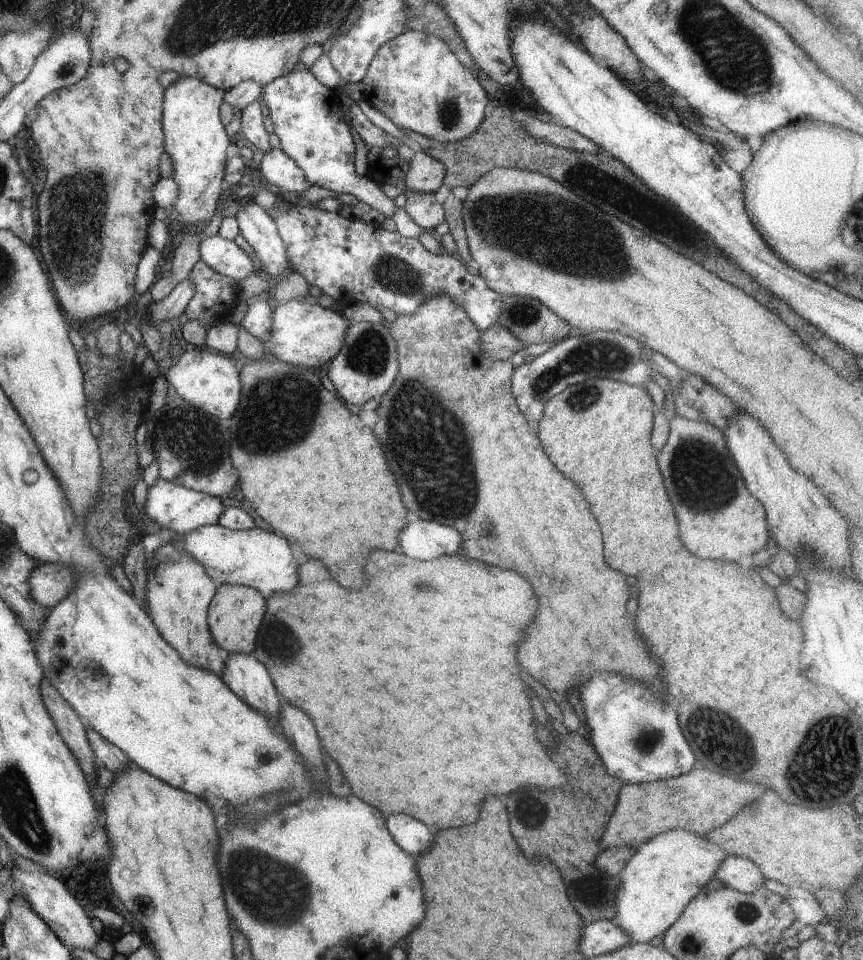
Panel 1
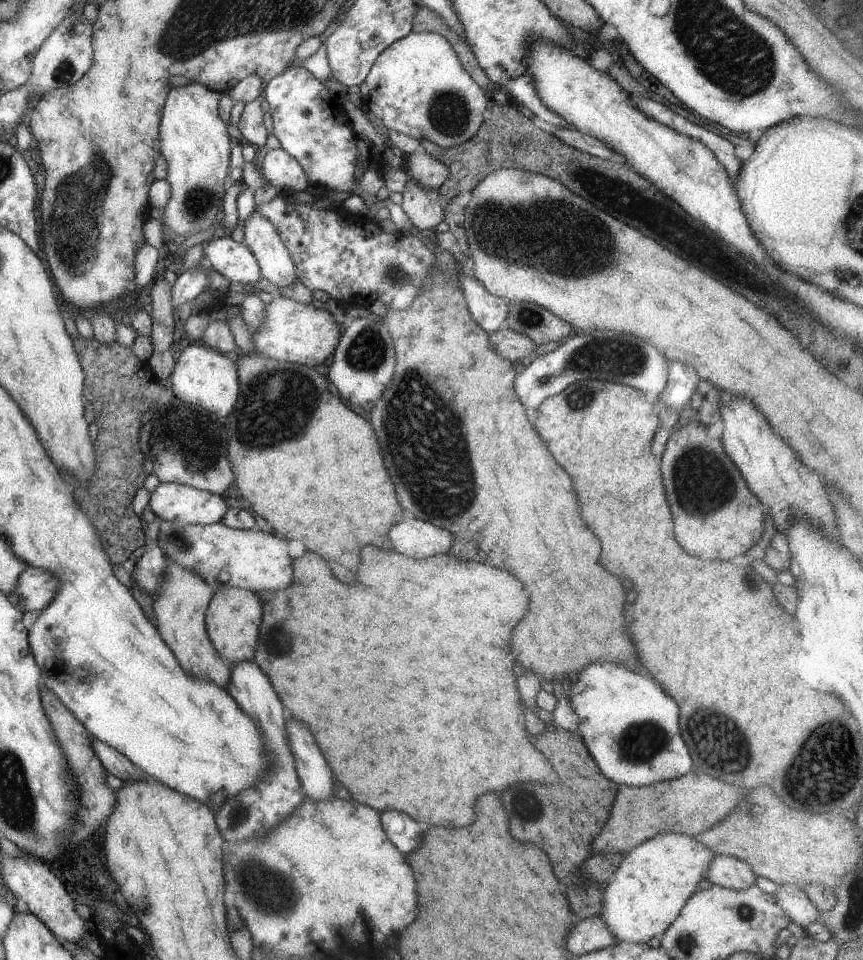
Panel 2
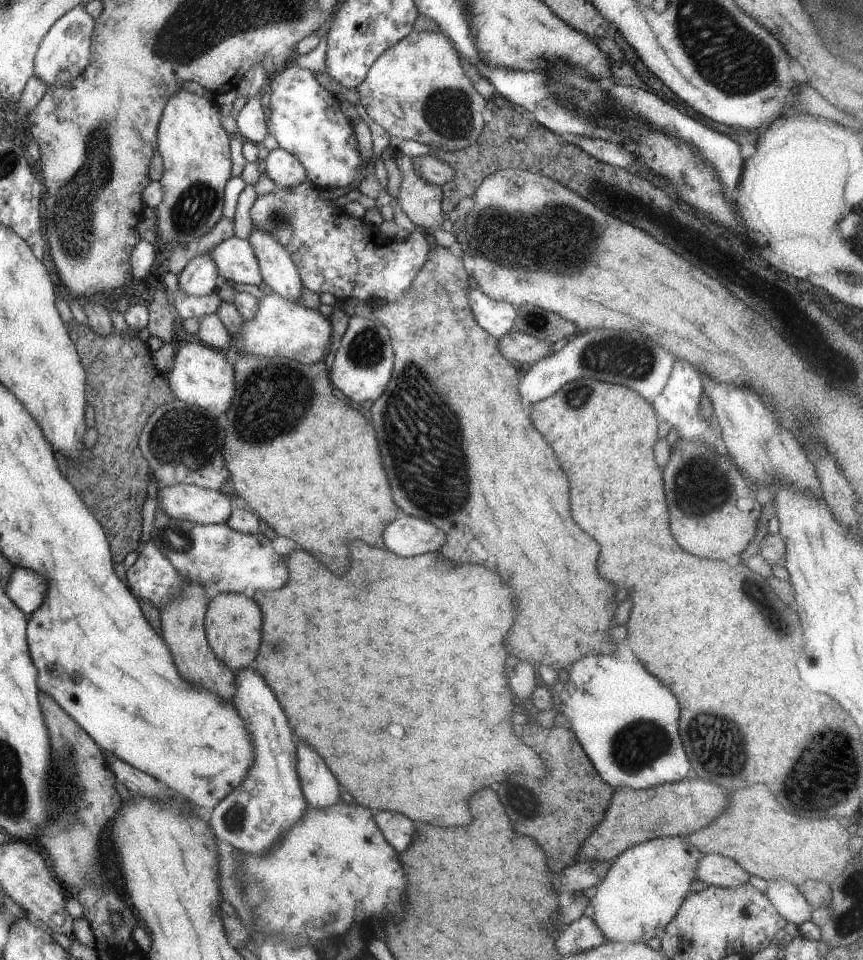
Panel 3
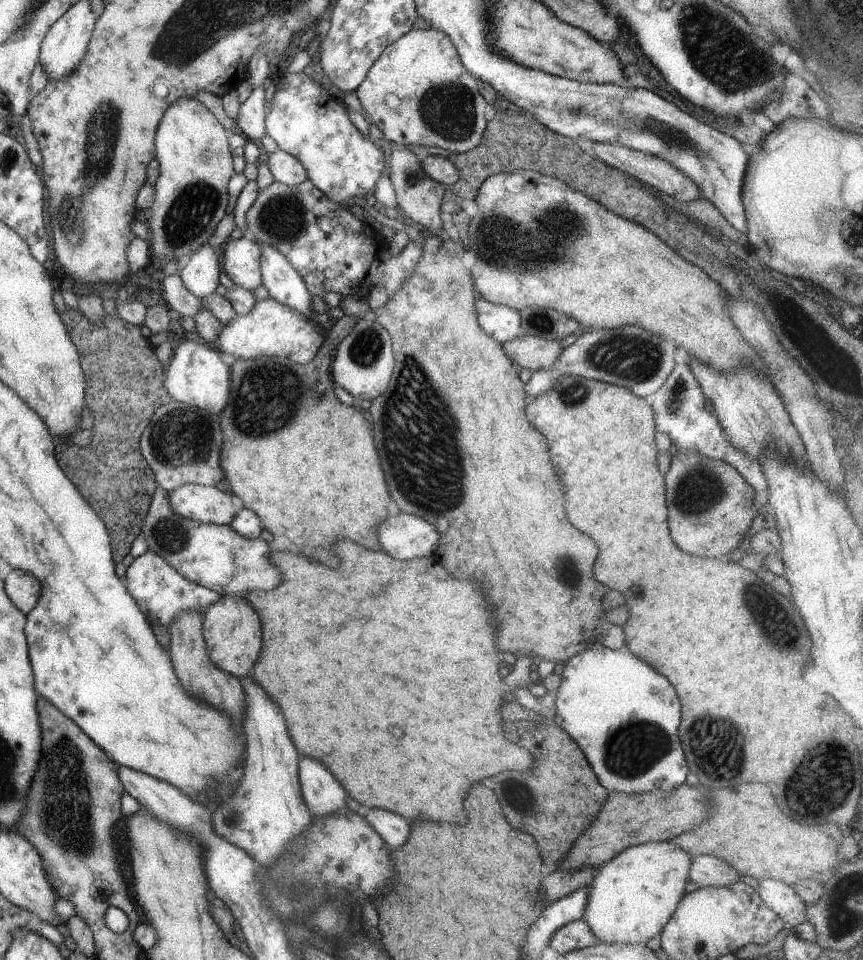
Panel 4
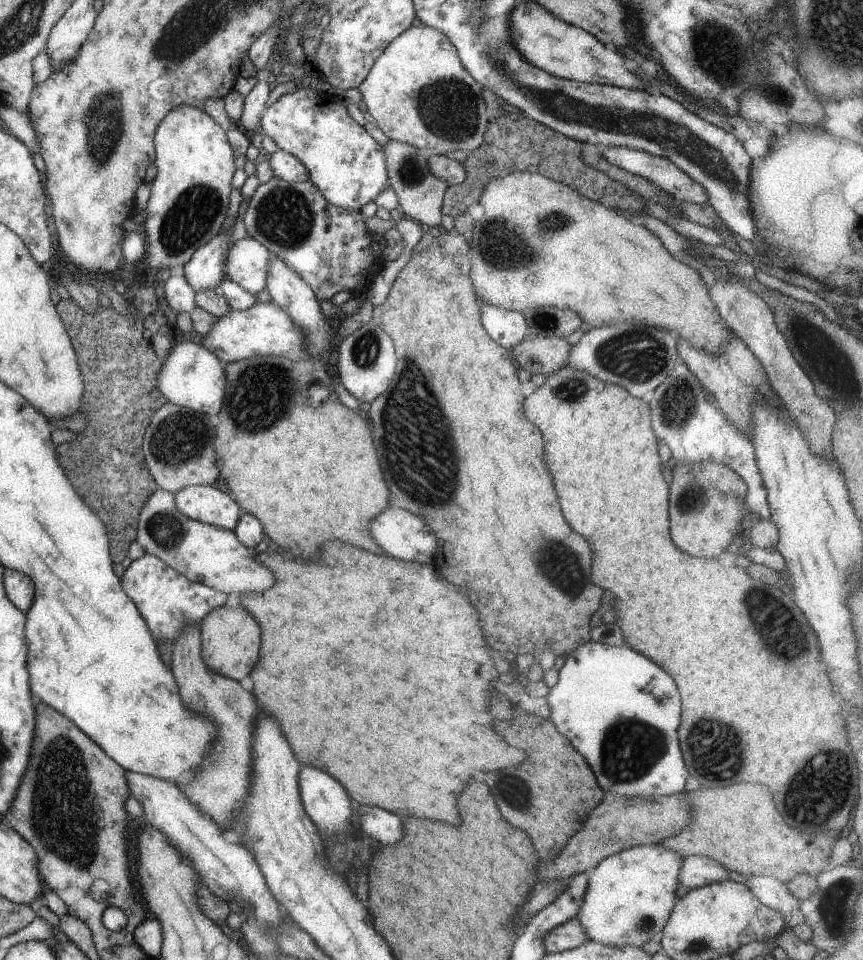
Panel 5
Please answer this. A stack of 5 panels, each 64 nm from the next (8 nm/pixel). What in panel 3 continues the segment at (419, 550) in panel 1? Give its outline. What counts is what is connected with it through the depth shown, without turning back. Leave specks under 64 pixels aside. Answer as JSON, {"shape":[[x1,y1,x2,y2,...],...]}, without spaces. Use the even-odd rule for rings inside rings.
{"shape":[[403,513,386,526,382,539,386,550,403,558,439,552,446,542,436,526]]}

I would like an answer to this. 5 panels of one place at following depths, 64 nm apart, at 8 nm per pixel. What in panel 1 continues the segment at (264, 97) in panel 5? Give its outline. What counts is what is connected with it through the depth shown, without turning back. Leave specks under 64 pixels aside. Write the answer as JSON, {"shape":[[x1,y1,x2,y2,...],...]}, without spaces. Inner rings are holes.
{"shape":[[259,99,241,111,242,126,240,131,242,131,244,135,244,143,249,144,251,147,269,151,269,134,264,127,265,118,264,114,262,114,263,105,264,103]]}

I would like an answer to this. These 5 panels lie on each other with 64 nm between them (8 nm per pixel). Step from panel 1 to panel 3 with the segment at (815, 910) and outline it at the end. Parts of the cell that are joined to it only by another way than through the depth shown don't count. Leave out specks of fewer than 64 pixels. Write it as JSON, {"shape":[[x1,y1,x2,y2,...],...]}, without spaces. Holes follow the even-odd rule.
{"shape":[[770,881,763,894,788,923,795,923,799,928,803,923,811,921,814,909,808,905,795,885,785,881]]}

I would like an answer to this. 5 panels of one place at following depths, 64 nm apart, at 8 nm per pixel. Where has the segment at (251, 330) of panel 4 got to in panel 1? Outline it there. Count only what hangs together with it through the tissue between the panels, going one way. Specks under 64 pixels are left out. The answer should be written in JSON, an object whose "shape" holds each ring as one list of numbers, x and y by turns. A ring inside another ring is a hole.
{"shape":[[288,300,273,310,269,337,263,342,265,353,271,359,283,361,310,370,326,368,342,349,347,336,348,324,343,315,327,310,319,304]]}

